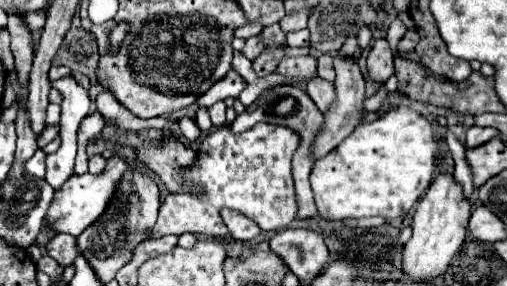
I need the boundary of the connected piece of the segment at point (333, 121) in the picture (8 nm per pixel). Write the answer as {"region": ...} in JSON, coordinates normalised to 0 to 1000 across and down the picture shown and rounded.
{"region":[[[659,199],[659,234],[663,234],[663,360],[655,360],[655,374],[639,395],[639,458],[631,458],[631,472],[623,472],[623,500],[615,500],[615,556],[635,556],[639,542],[647,542],[647,528],[663,521],[671,507],[671,493],[682,486],[682,472],[690,472],[698,458],[698,444],[706,437],[706,423],[722,402],[714,388],[714,353],[718,353],[718,269],[710,255],[706,213],[702,206],[675,206],[675,199]]]}

